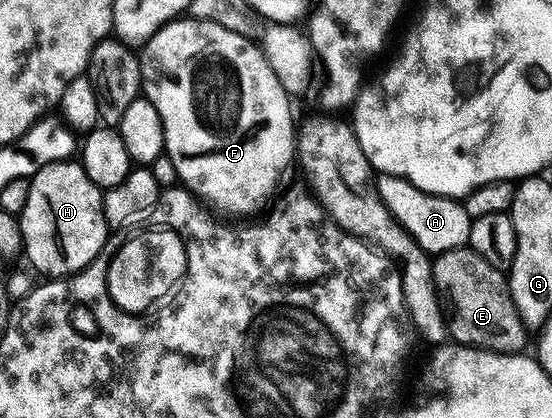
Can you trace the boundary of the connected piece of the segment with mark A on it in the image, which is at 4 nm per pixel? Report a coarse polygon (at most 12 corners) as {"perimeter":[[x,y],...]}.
{"perimeter":[[405,177],[374,184],[390,215],[435,255],[467,246],[459,200]]}

